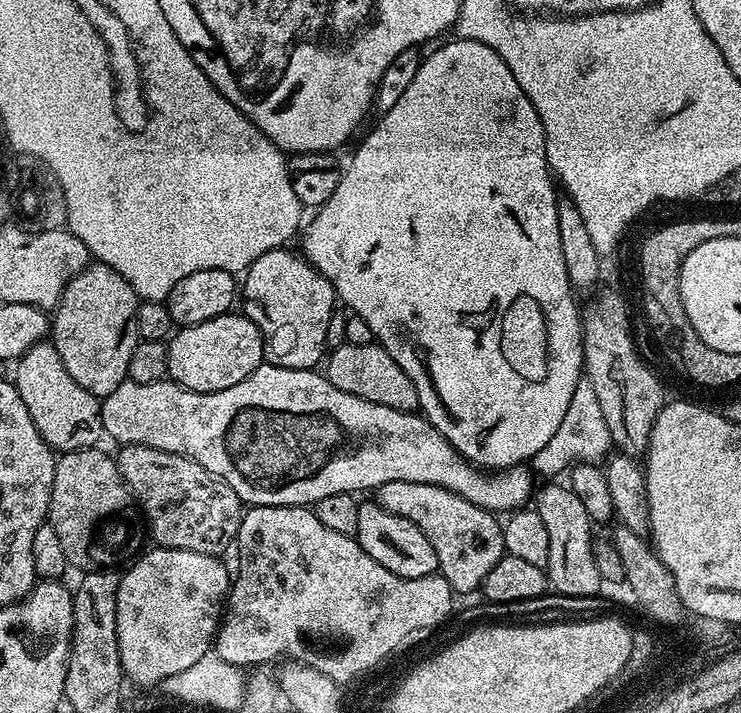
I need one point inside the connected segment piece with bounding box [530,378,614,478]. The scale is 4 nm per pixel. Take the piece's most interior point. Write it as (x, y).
(582, 437)

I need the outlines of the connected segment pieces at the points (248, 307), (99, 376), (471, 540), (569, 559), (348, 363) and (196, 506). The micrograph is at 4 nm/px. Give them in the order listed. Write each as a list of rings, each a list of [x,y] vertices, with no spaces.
[[[287,247],[270,250],[243,273],[242,312],[262,334],[267,363],[294,370],[312,370],[326,356],[326,326],[330,326],[332,313],[338,308],[336,291],[303,255],[288,251]]]
[[[89,263],[71,280],[50,316],[50,343],[58,350],[70,378],[97,398],[114,394],[128,379],[130,354],[138,342],[136,334],[136,292],[110,266]]]
[[[386,482],[375,489],[374,500],[382,506],[382,510],[390,510],[390,514],[398,514],[414,522],[414,526],[418,526],[418,530],[426,534],[430,546],[434,546],[434,554],[438,554],[439,575],[444,576],[446,582],[450,582],[453,593],[472,592],[475,588],[477,591],[483,585],[486,574],[490,574],[490,570],[494,570],[494,566],[498,566],[498,562],[506,554],[501,521],[493,513],[482,510],[482,506],[474,506],[474,502],[466,502],[466,498],[442,486],[426,482]]]
[[[548,482],[544,489],[534,496],[534,510],[546,525],[550,538],[550,558],[548,559],[548,582],[553,593],[561,596],[595,596],[601,590],[602,581],[598,566],[594,566],[594,525],[590,514],[582,506],[578,494],[574,494],[567,483]]]
[[[345,342],[327,353],[327,364],[328,381],[338,386],[338,390],[346,390],[346,394],[366,398],[366,402],[378,402],[378,406],[390,406],[390,410],[399,412],[416,412],[420,407],[414,382],[410,382],[406,370],[402,370],[402,366],[398,366],[398,362],[394,362],[394,358],[390,358],[390,354],[385,348],[381,348],[379,343],[349,344]]]
[[[125,444],[119,449],[120,453],[115,453],[114,459],[120,468],[120,476],[124,479],[125,484],[132,490],[133,496],[136,497],[143,519],[146,521],[147,531],[156,539],[155,543],[161,548],[177,548],[178,550],[197,551],[198,554],[210,555],[219,557],[227,550],[229,551],[230,545],[235,541],[238,530],[240,529],[240,522],[242,519],[242,502],[238,498],[238,494],[234,494],[234,490],[226,482],[222,482],[214,474],[210,474],[201,466],[196,464],[193,460],[189,460],[187,456],[179,456],[173,452],[163,452],[157,448],[151,448],[145,444]]]

